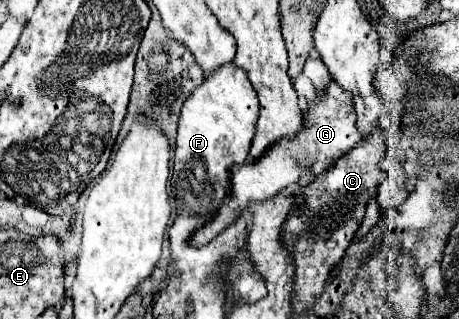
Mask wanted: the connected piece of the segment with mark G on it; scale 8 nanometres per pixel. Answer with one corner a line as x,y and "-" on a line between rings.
332,82
328,90
316,98
314,106
310,106
310,112
304,120
304,130
292,142
280,142
280,146
276,146
276,150
272,150
272,154
268,154
268,158
264,158
260,166
252,166
250,162
246,162
244,166
236,166
236,170
232,170
234,192
230,194
228,202
224,202
216,218
192,236
192,246
202,246
216,238
216,234
228,228
228,224
232,224
240,212
246,212
250,200
272,198
276,190
284,190
284,186
296,186
300,178
300,168
312,168
314,160
326,162
328,158
338,158
340,152
352,150
352,146
360,142
362,138
360,130
356,128
356,112
352,110
352,98
348,98
348,94

